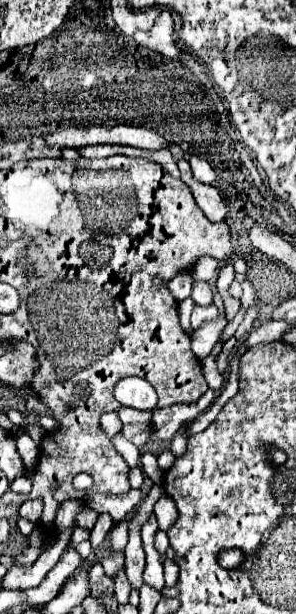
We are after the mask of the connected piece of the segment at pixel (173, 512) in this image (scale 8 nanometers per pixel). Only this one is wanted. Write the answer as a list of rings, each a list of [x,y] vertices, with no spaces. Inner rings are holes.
[[[163,495],[155,505],[155,517],[161,531],[167,531],[177,521],[177,507],[169,495]]]

